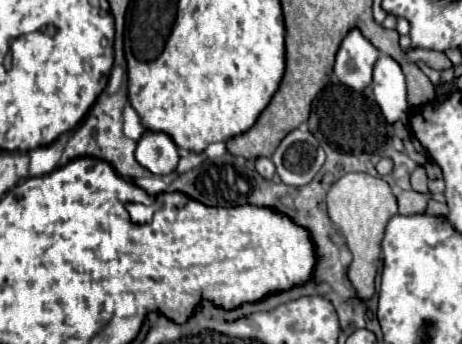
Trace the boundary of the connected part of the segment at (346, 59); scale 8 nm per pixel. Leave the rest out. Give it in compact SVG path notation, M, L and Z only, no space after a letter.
M352 30L340 44L332 76L352 90L364 90L372 82L376 58L378 50L358 30Z

